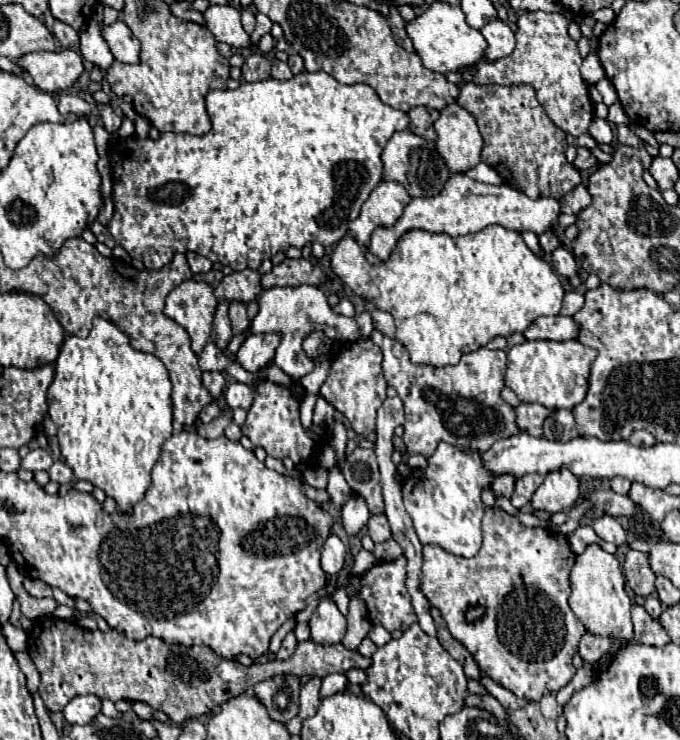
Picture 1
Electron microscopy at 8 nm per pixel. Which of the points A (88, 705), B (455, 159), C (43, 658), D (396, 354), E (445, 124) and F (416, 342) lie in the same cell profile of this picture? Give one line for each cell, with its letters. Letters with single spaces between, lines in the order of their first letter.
A
B E
C
D
F

